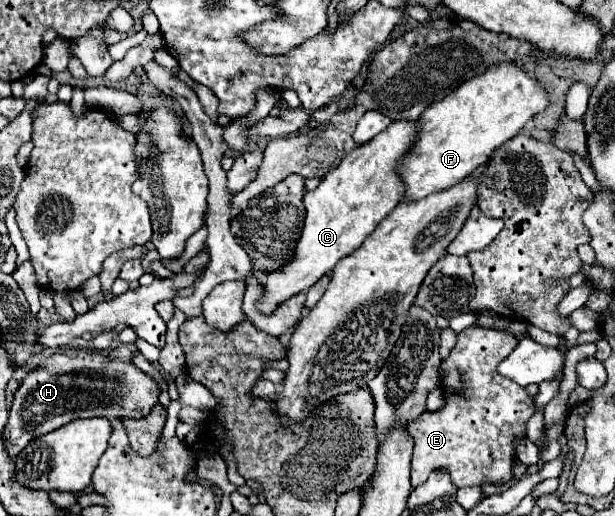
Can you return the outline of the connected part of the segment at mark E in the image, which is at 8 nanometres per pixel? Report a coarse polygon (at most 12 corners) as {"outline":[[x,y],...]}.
{"outline":[[470,326],[444,408],[408,424],[412,486],[506,484],[534,400],[498,374],[516,336]]}

